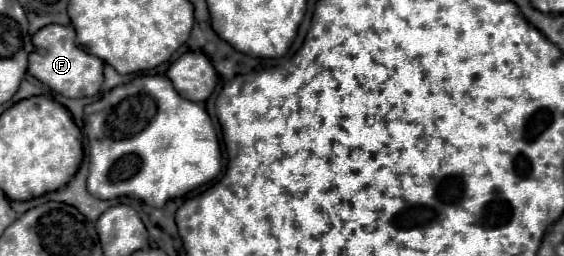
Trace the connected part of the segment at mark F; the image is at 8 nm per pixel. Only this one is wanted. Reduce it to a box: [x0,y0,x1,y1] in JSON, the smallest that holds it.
[29,25,103,97]

